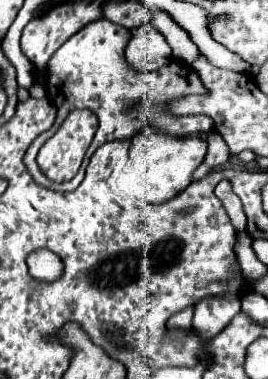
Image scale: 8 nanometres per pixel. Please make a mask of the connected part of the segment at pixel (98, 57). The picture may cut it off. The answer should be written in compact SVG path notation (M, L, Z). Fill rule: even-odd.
M99 19L95 23L91 23L89 27L83 27L79 33L75 33L71 37L71 41L67 41L51 59L49 59L49 73L47 73L47 87L49 87L49 97L53 101L53 105L57 107L57 119L53 123L53 127L49 131L45 131L43 135L39 135L31 147L25 153L25 165L31 173L31 177L35 179L35 183L53 189L53 191L73 191L77 189L77 185L83 181L85 177L85 167L89 163L89 157L93 155L93 151L97 147L101 147L107 141L115 141L115 139L131 139L137 131L141 131L147 123L153 123L155 127L159 127L165 133L171 135L193 135L193 133L209 133L213 129L213 119L209 115L173 115L167 105L173 99L181 99L187 95L203 95L205 87L199 81L199 75L183 61L173 61L169 63L169 67L163 67L161 71L155 73L139 73L135 69L129 69L125 65L125 43L129 39L129 33L125 27L115 25L107 19ZM167 89L171 93L169 101L163 101L167 97ZM145 99L151 99L151 107L155 107L161 115L145 115L141 109L137 109L137 105ZM73 109L89 109L97 115L99 119L99 127L95 133L95 139L91 141L91 147L85 155L85 161L79 169L79 173L65 183L49 183L49 179L39 171L37 167L37 153L43 147L43 143L53 137L53 133L57 131L57 125L61 125L61 121L65 121L65 117L73 111Z

